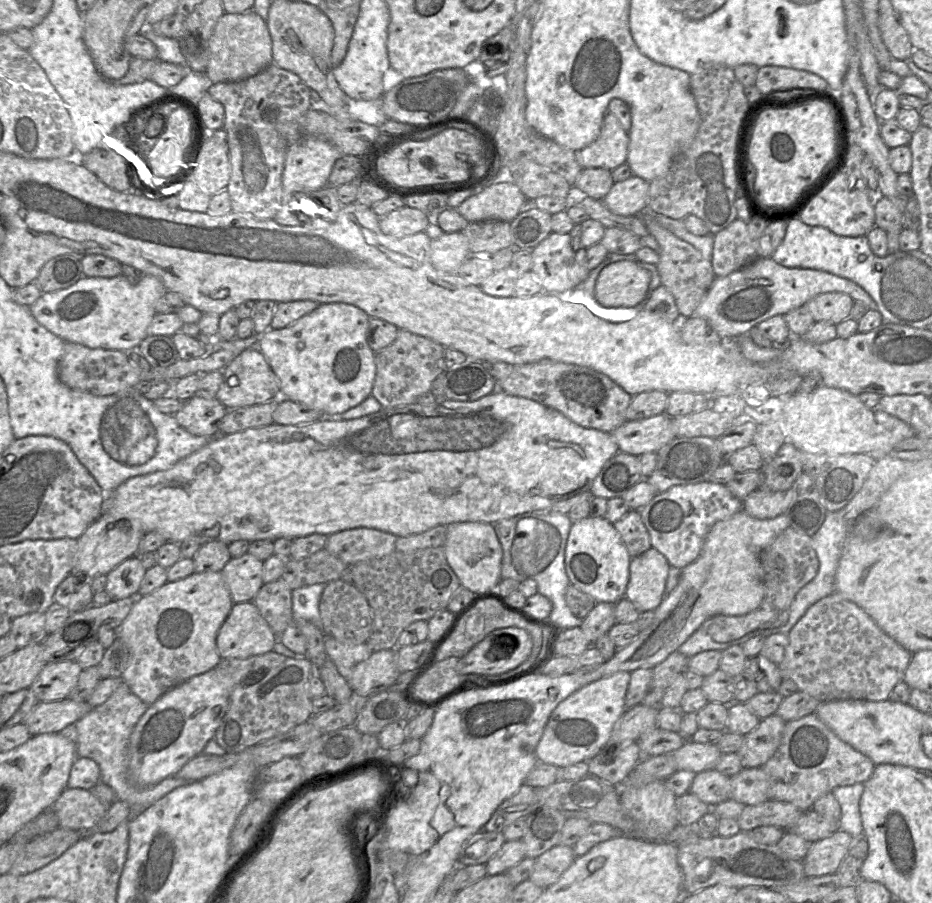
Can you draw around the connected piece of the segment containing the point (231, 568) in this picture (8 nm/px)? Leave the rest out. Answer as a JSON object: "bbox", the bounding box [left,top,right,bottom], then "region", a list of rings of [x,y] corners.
{"bbox":[221,553,264,603],"region":[[[250,553],[231,558],[221,571],[234,603],[251,602],[264,584],[264,561]]]}

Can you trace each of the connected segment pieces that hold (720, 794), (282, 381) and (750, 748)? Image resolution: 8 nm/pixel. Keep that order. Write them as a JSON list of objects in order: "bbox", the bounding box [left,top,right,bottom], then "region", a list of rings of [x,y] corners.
[{"bbox":[689,769,731,807],"region":[[[715,769],[700,772],[696,774],[689,793],[713,807],[731,799],[730,778]]]},{"bbox":[257,303,376,417],"region":[[[323,303],[285,328],[265,331],[259,337],[257,347],[278,379],[280,398],[315,409],[322,417],[336,417],[370,396],[376,376],[375,352],[367,341],[370,318],[364,310],[352,304]]]},{"bbox":[736,714,786,768],"region":[[[774,714],[761,719],[753,731],[744,735],[743,743],[736,753],[743,768],[758,768],[765,765],[777,751],[786,723]]]}]

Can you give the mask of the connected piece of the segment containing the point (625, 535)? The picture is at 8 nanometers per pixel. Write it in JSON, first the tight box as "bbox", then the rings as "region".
{"bbox":[614,510,652,558],"region":[[[630,510],[615,522],[614,526],[632,558],[638,557],[652,548],[650,534],[640,511]]]}

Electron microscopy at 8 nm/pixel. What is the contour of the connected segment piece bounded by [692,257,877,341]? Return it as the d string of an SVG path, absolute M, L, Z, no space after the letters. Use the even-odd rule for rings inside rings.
M757 257L745 267L725 277L715 278L704 299L692 316L705 319L723 341L746 335L760 322L806 305L815 296L829 292L848 294L869 309L876 309L871 296L851 280L834 274L808 268L787 268L777 264L771 257Z

